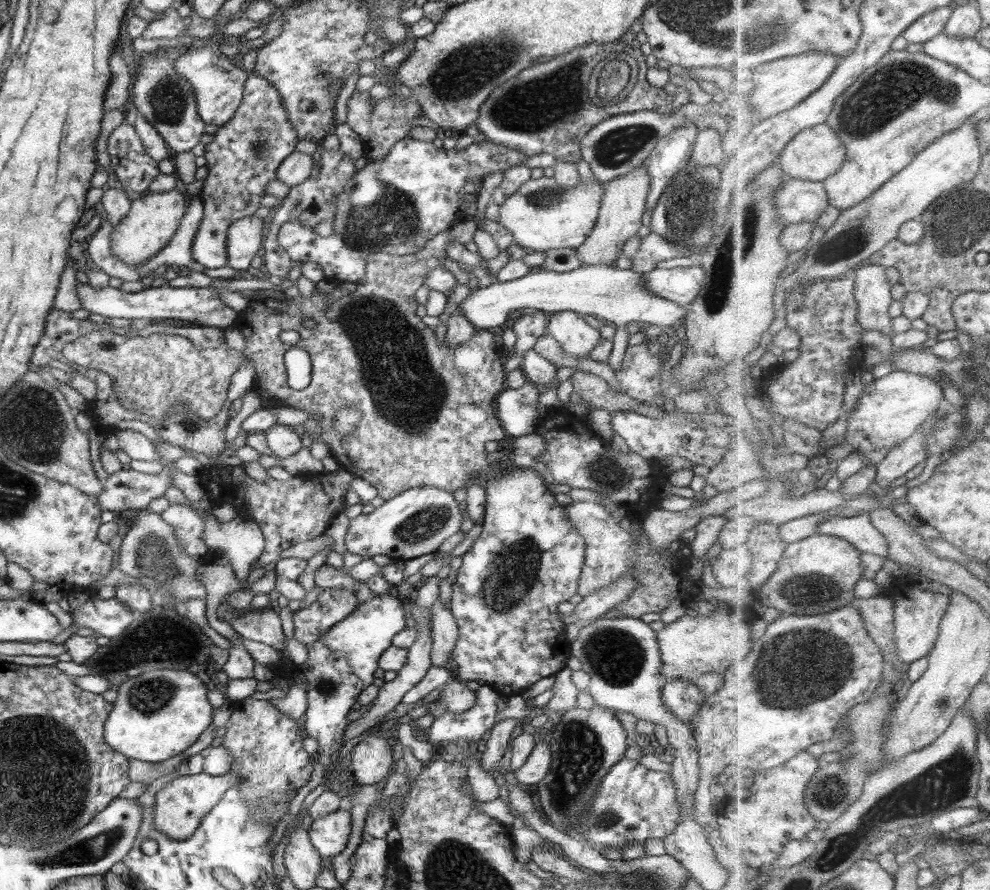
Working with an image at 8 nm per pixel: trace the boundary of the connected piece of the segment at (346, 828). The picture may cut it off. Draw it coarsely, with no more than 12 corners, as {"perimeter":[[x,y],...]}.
{"perimeter":[[348,807],[313,819],[308,830],[321,857],[338,856],[352,832]]}

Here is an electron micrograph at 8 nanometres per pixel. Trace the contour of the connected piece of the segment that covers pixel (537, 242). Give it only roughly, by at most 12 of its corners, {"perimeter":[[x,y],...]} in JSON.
{"perimeter":[[531,178],[498,223],[530,252],[577,249],[596,224],[604,182],[566,190]]}

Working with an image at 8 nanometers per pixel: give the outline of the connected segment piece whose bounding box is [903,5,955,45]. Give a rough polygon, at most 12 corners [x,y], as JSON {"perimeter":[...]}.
{"perimeter":[[954,5],[913,23],[903,37],[925,45],[947,31]]}

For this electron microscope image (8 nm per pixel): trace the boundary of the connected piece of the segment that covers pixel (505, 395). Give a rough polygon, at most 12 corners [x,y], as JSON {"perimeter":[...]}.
{"perimeter":[[540,386],[505,388],[496,396],[508,437],[534,434],[541,426]]}

